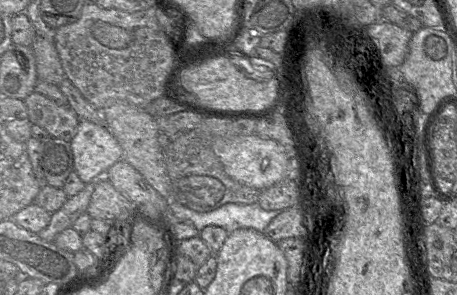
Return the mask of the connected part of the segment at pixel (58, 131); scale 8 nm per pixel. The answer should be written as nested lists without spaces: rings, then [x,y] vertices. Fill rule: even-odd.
[[[32,92],[24,99],[28,119],[45,129],[52,138],[71,142],[77,133],[79,118],[69,105],[59,105],[48,97]]]

